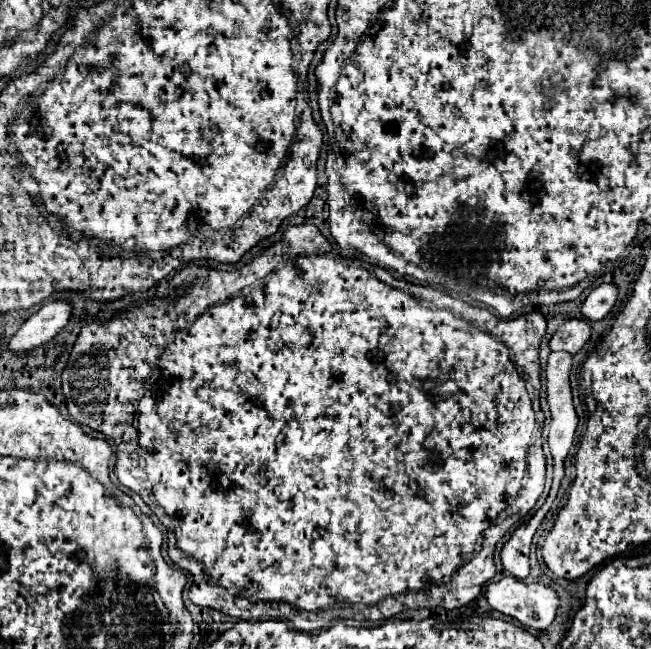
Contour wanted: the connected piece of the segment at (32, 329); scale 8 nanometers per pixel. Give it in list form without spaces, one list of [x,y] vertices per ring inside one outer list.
[[[48,299],[34,315],[30,315],[24,321],[18,333],[10,339],[8,349],[12,353],[24,353],[52,341],[60,333],[60,329],[68,323],[70,311],[72,307],[68,301]]]

